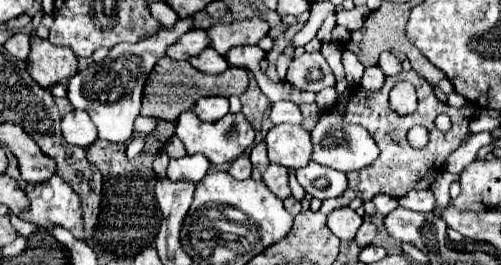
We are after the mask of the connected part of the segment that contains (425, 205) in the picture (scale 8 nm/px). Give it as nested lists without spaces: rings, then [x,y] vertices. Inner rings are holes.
[[[412,189],[404,197],[400,197],[398,203],[400,203],[400,207],[426,213],[426,211],[432,211],[434,209],[434,195],[432,195],[430,189],[420,189],[420,191]]]

